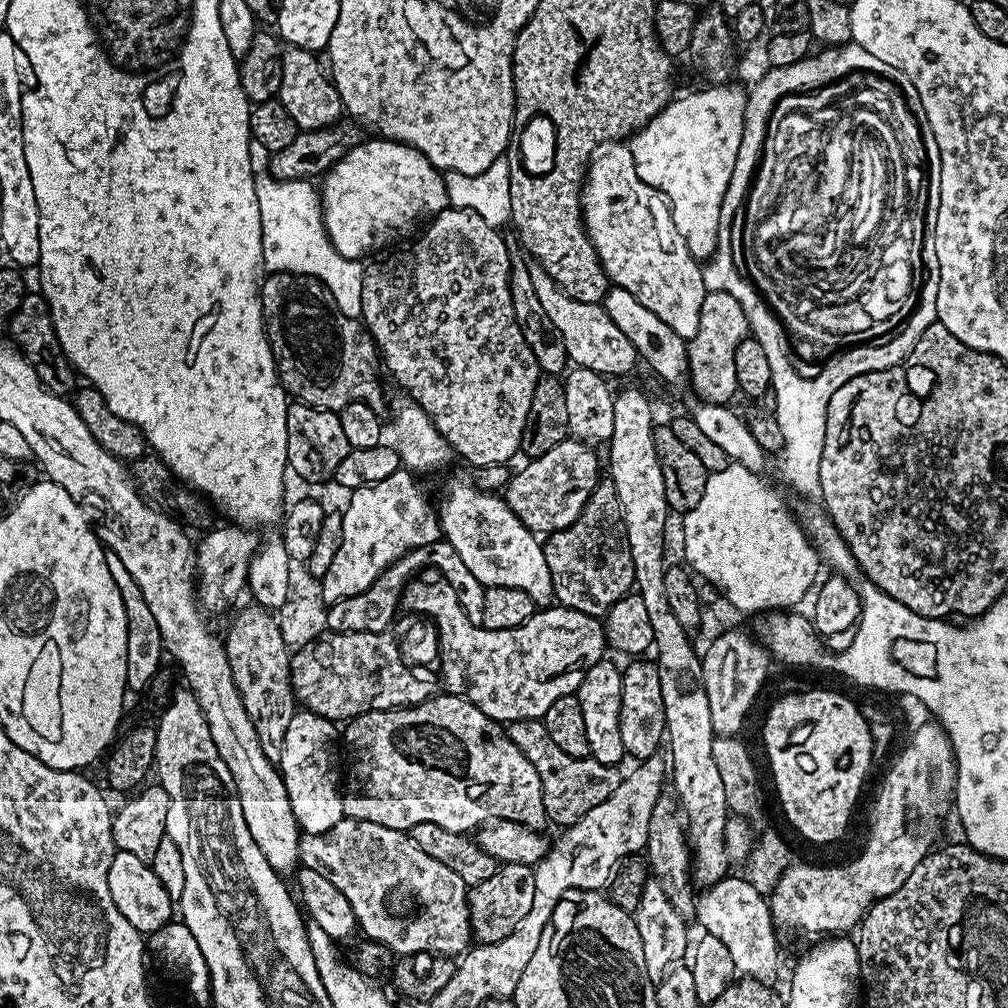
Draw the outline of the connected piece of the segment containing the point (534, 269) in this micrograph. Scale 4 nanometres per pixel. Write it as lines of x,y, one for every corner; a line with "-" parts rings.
529,263
528,269
530,278
534,278
534,290
538,290
538,299
542,301
542,306
550,322
554,322
558,334
562,334
562,342
566,342
566,354
575,367
594,370
605,378
613,378
612,376
620,376
638,364
632,344
626,338
626,334
622,334
622,330
614,326
605,308
600,304
587,304
570,299
556,287
540,264

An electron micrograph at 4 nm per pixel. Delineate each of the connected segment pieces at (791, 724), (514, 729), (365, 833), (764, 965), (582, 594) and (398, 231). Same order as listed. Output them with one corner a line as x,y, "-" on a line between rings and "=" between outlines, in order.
792,692
789,696
784,696
781,700
776,700
772,704
772,709
768,712
768,717
764,720
764,744
768,747
768,764
772,767
772,780
776,783
776,792
780,795
780,808
784,811
784,816
809,840
812,844
832,844
848,828
848,823
852,820
852,811
856,808
856,803
860,800
860,791
864,788
864,779
868,776
868,771
874,768
874,749
870,730
866,726
866,718
861,705
855,704
848,696
843,696
840,692
=
543,719
514,720
507,725
506,731
514,746
518,746
518,750
530,758
530,766
538,770
546,814
553,825
567,826
574,823
579,816
586,814
586,810
594,810
594,806
606,802
606,798
614,794
621,782
621,773
616,773
617,769
613,765
586,756
574,758
563,752
550,738
550,734
546,734
=
344,817
330,831
321,835
303,835
300,839
301,865
327,878
345,895
354,909
361,933
373,943
384,944
397,957
419,952
436,952
439,956
459,957
468,951
474,937
468,913
468,888
438,858
430,858
426,850
418,850
408,832
399,832
362,819
=
735,874
725,876
703,892
696,899
697,925
700,924
707,935
725,943
739,975
775,985
780,968
780,952
771,903
767,897
758,892
747,877
740,878
=
604,478
592,491
582,514
562,530
551,533
543,541
546,566
550,566
552,594
555,603
561,608
573,608
587,616
603,617
623,596
633,591
636,583
632,547
626,538
626,518
622,510
622,498
618,498
616,484
611,478
=
371,139
354,145
328,169
322,177
324,188
322,184
319,189
328,237
334,250
347,260
363,261
376,254
371,252
403,236
411,237
421,225
449,207
443,171
408,144

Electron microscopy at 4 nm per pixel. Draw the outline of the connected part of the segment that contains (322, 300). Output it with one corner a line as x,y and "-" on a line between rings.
274,272
263,277
260,301
280,385
293,401
337,414
350,402
369,404
378,413
385,411
386,396
384,400
380,385
382,364
376,344
357,317
338,310
329,292
317,287
309,277

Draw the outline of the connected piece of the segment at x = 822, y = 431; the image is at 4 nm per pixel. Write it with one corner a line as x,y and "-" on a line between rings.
852,42
843,46
832,46
827,50
820,50
817,56
815,56
815,54
809,54
804,59
794,64
794,72
787,70
788,74
786,74
784,68
773,67
771,70
768,70
762,80
758,81
751,89
750,95
748,96
748,105
744,111
744,133
742,134
742,146
738,150
738,162
734,162
734,174
728,183
728,189
724,195
722,210
720,211
720,225
716,231
716,251
712,253
710,259
703,265
705,289
710,292
725,292
726,294
730,294
730,298
737,300
746,314
751,335
762,346
762,350
766,350
766,359
770,362
770,374
772,375
771,389
777,394
777,408
774,413
774,418
778,422
778,426
782,426
782,438
784,439
784,451
779,453
778,456
780,468
784,471
784,476
788,479
789,486
792,487
794,491
801,492
804,498
816,498
819,497
820,494
820,463
822,462
822,446
826,438
826,410
828,409
828,403
834,394
834,390
838,390
838,386
842,386
850,378
862,375
863,372
880,372
884,368
893,368
896,364
901,363
904,357
911,352
912,347
914,347
925,333
927,333
924,331
926,331
931,324
935,325
937,323
936,299
938,298
938,278
940,277
940,271
938,270
938,254
933,254
932,256
878,256
876,268
894,268
894,270
892,270
892,288
864,288
864,282
862,282
860,288
856,290
856,300
846,300
846,298
842,298
842,300
832,300
832,302
828,302
828,300
824,300
824,298
816,298
816,296
812,296
812,294
806,292
806,290
798,290
798,288
794,290
792,286
790,286
790,290
784,290
784,286
778,288
778,278
776,278
774,274
772,274
772,278
768,276
768,284
766,284
766,286
756,284
756,274
754,274
754,284
750,284
750,276
738,276
738,268
734,266
734,260
736,260
736,240
742,240
742,238
740,238
740,214
742,214
740,200
742,200
742,196
744,196
744,188
746,188
750,170
752,170
752,166
754,166
754,160
756,160
756,156
758,156
758,146
762,144
760,138
762,138
764,118
766,118
766,114
768,114
768,110
770,110
772,100
774,100
778,94
782,94
782,92
786,92
786,90
790,90
790,88
794,88
794,86
798,86
798,84
802,84
802,82
820,82
820,80
832,78
832,76
834,76
832,72
840,72
842,66
848,62
848,58
852,58

